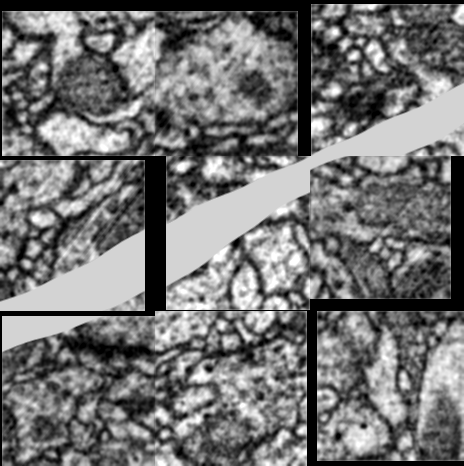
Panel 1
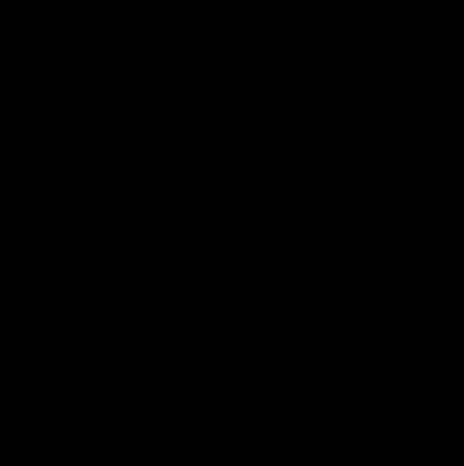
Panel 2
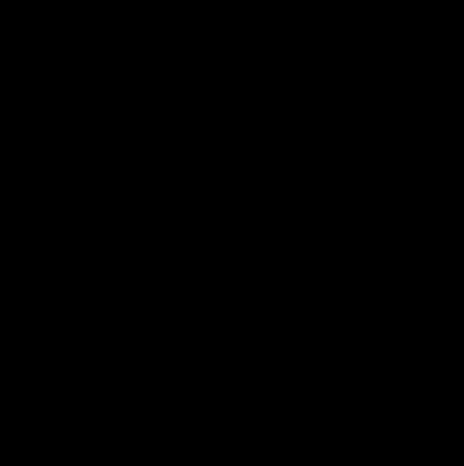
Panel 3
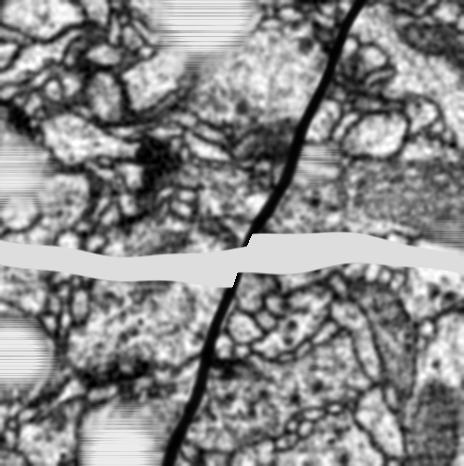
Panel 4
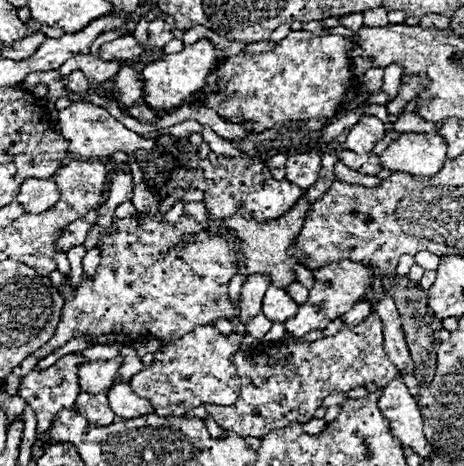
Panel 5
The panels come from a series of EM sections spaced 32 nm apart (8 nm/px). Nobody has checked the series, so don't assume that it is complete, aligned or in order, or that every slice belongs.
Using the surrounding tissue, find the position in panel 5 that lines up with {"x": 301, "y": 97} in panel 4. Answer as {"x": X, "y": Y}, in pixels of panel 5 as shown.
{"x": 321, "y": 103}

